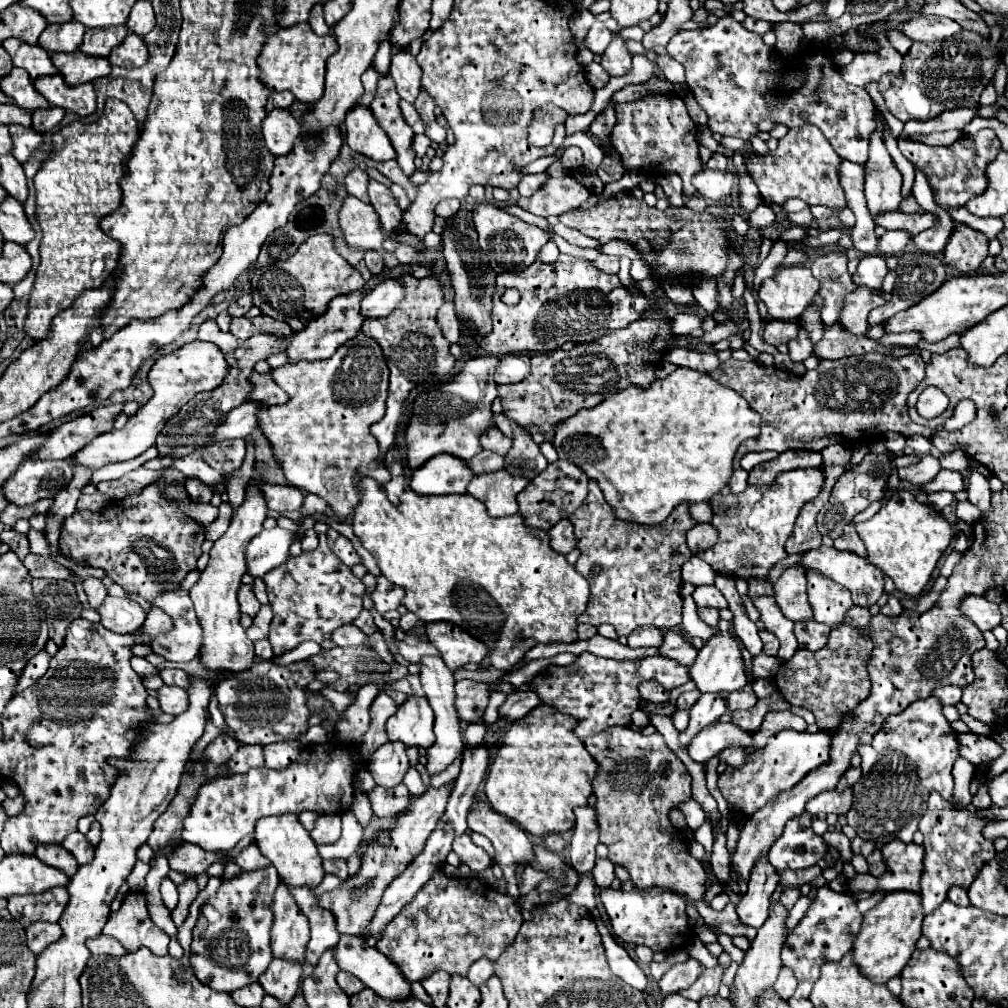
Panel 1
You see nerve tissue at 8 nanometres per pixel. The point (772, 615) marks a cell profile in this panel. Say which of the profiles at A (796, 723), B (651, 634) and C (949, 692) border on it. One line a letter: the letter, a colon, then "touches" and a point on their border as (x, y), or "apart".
A: apart
B: apart
C: apart

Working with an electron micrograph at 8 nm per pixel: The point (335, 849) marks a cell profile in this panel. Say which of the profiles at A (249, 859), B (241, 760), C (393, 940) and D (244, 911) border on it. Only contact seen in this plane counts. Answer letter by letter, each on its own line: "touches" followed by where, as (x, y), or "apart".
A: apart
B: apart
C: apart
D: apart

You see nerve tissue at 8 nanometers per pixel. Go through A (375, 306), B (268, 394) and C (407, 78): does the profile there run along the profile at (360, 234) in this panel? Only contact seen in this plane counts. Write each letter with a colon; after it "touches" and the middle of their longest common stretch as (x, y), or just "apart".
A: apart
B: apart
C: apart

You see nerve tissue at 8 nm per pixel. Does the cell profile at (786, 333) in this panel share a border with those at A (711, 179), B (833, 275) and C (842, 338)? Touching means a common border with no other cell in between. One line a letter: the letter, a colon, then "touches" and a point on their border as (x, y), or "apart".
A: apart
B: apart
C: apart

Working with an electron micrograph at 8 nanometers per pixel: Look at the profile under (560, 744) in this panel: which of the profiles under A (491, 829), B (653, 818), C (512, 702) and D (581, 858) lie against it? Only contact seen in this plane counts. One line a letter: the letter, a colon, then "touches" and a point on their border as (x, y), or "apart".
A: touches (506, 816)
B: touches (595, 761)
C: touches (527, 713)
D: touches (575, 816)

